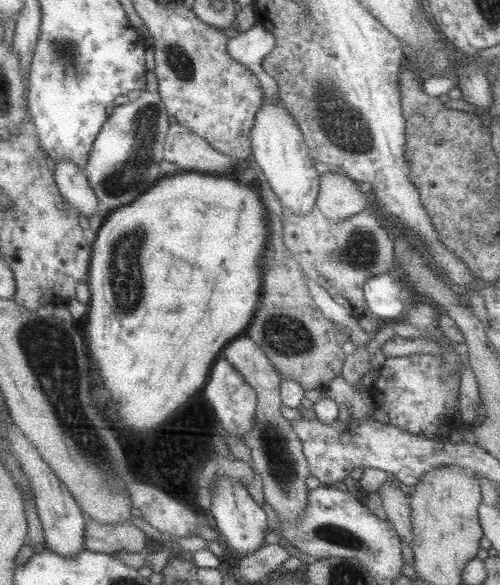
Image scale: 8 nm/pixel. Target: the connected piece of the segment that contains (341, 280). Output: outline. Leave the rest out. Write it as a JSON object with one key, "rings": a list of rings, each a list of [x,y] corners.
{"rings":[[[315,203],[306,214],[298,214],[282,205],[283,244],[295,255],[307,279],[324,287],[331,297],[357,319],[367,308],[363,285],[371,277],[390,273],[394,262],[394,241],[383,227],[374,208],[333,223]]]}

